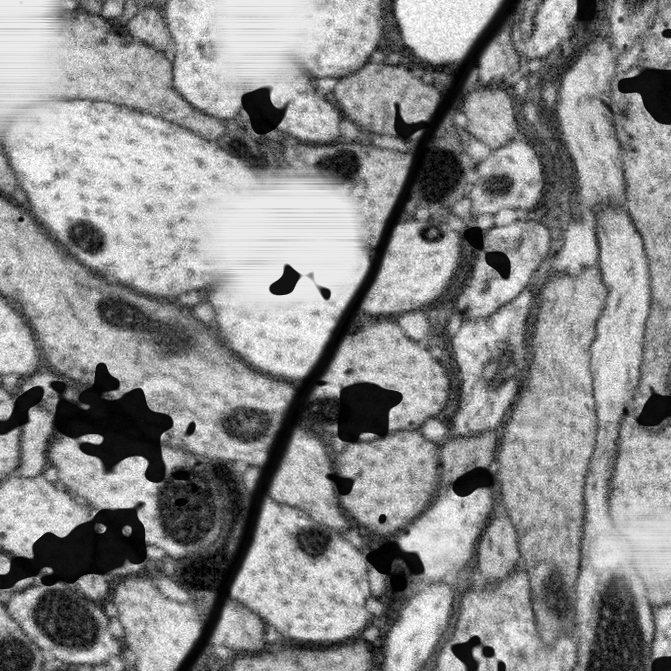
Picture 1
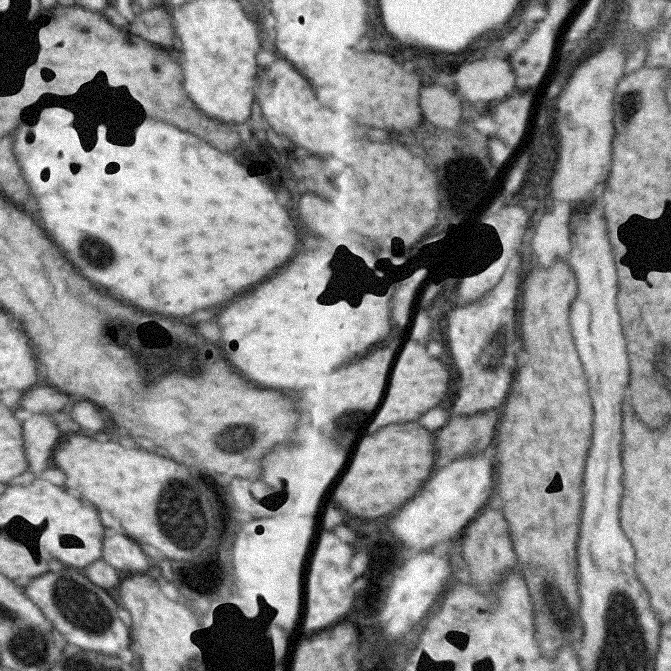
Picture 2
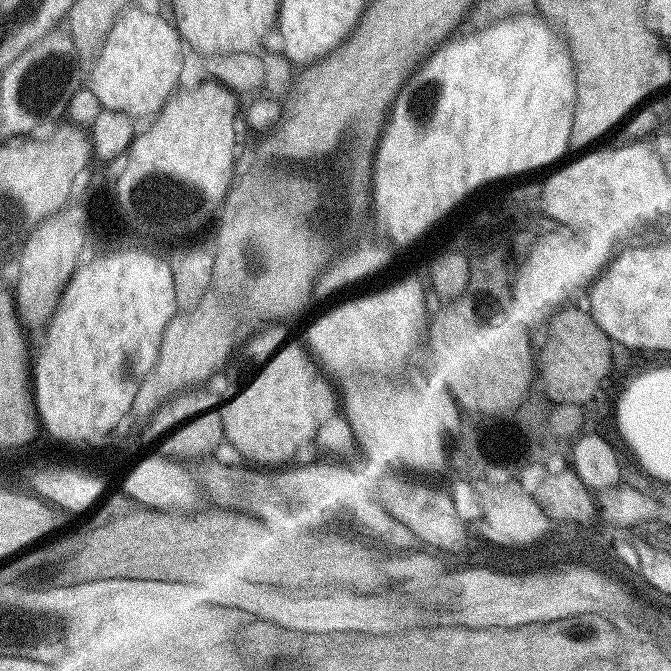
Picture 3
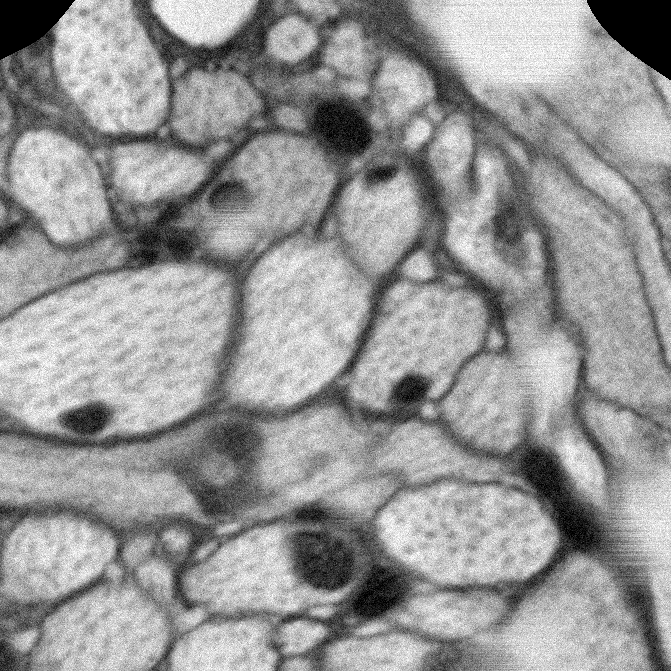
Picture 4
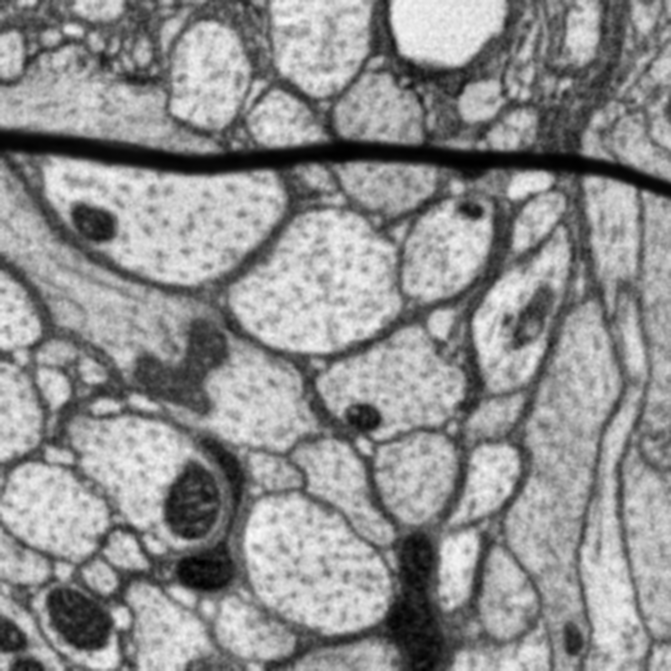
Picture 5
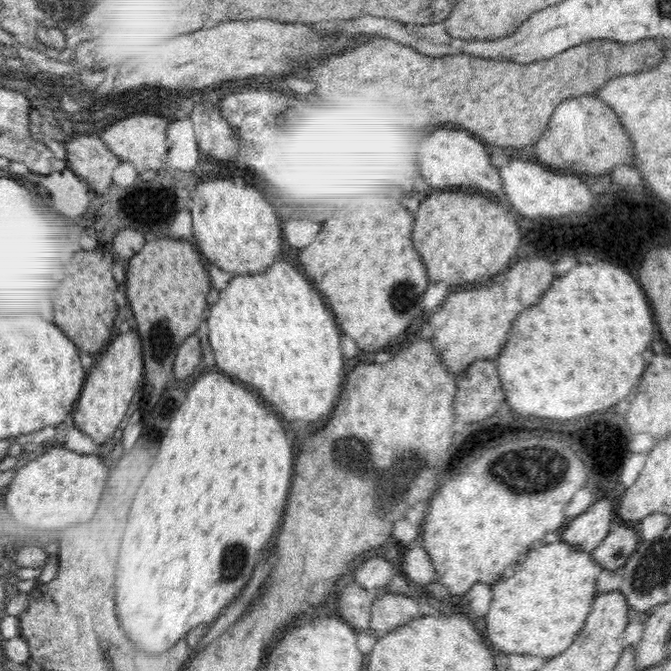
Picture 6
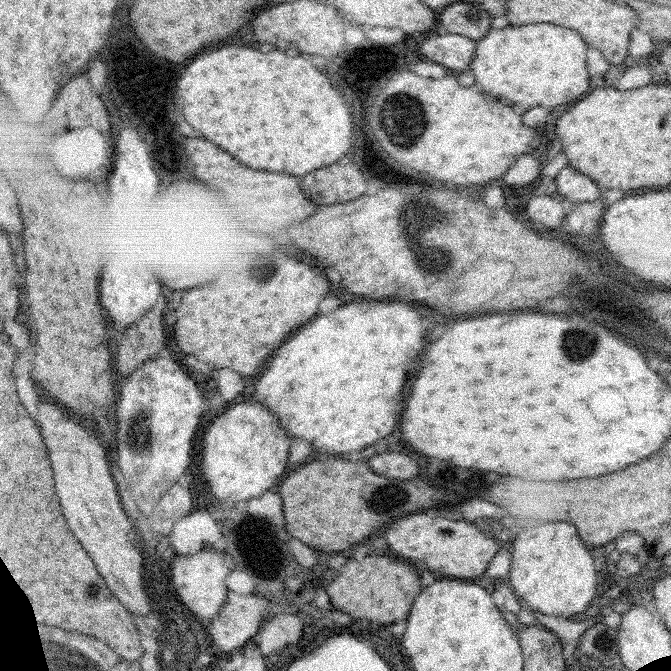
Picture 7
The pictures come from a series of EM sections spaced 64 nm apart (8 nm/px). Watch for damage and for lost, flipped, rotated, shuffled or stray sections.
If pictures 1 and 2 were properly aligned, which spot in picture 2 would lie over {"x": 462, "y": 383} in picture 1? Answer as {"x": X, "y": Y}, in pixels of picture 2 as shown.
{"x": 456, "y": 376}

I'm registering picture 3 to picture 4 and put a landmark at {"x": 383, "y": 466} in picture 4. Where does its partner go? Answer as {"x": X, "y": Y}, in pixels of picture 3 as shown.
{"x": 205, "y": 313}

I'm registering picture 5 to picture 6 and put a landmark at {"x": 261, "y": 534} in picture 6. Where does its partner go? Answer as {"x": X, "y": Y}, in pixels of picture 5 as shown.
{"x": 125, "y": 257}

